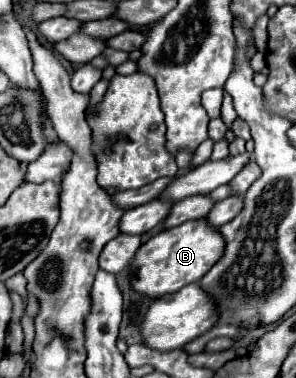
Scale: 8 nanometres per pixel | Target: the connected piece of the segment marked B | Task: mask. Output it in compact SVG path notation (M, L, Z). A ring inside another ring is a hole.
M206 218L188 220L170 230L162 230L154 234L134 256L132 286L142 294L160 298L162 294L180 290L186 284L200 282L202 276L214 266L214 262L222 258L222 250L224 238L220 234L220 228L212 226Z

